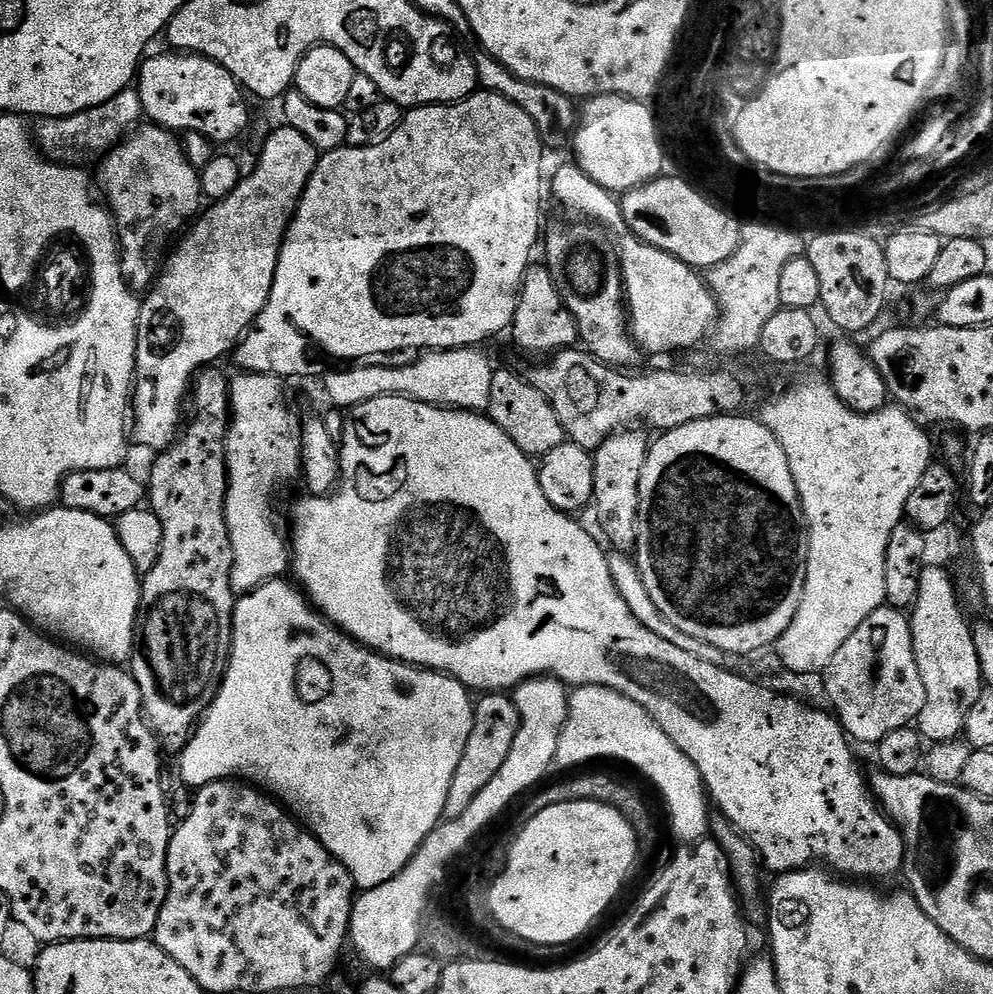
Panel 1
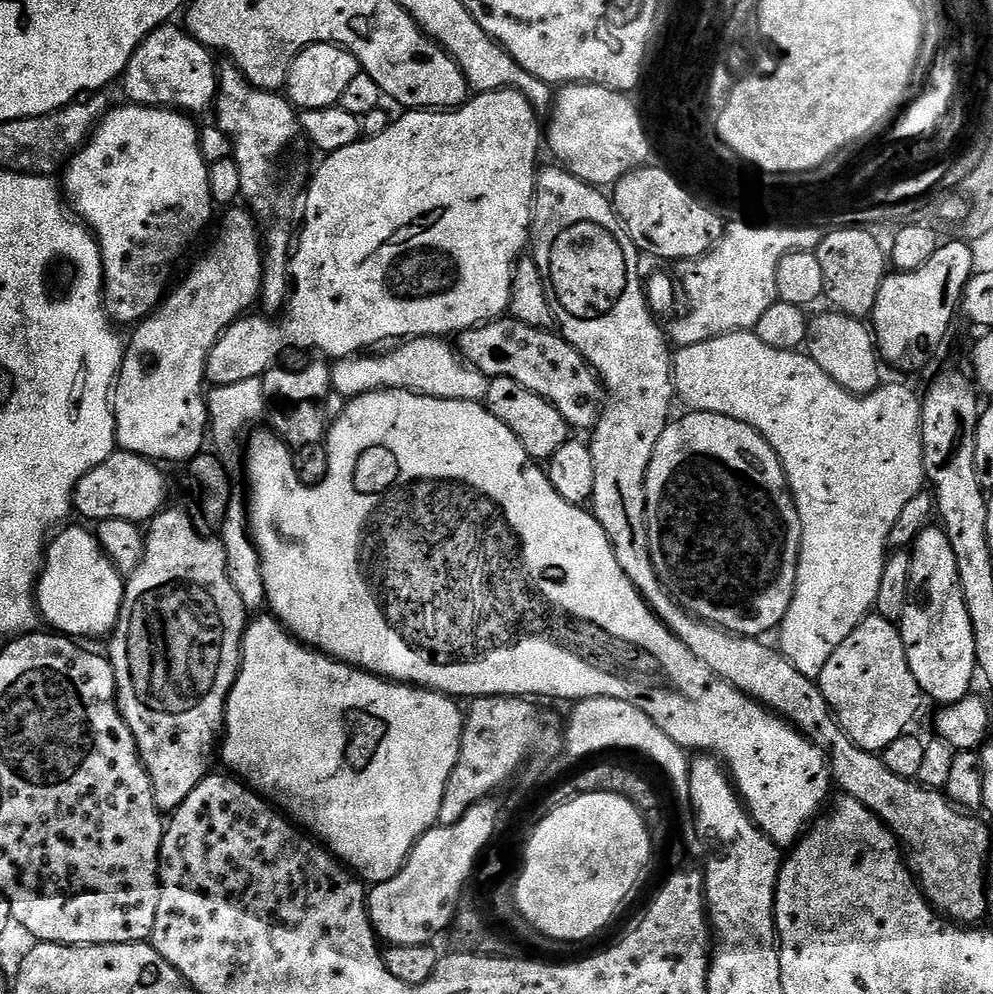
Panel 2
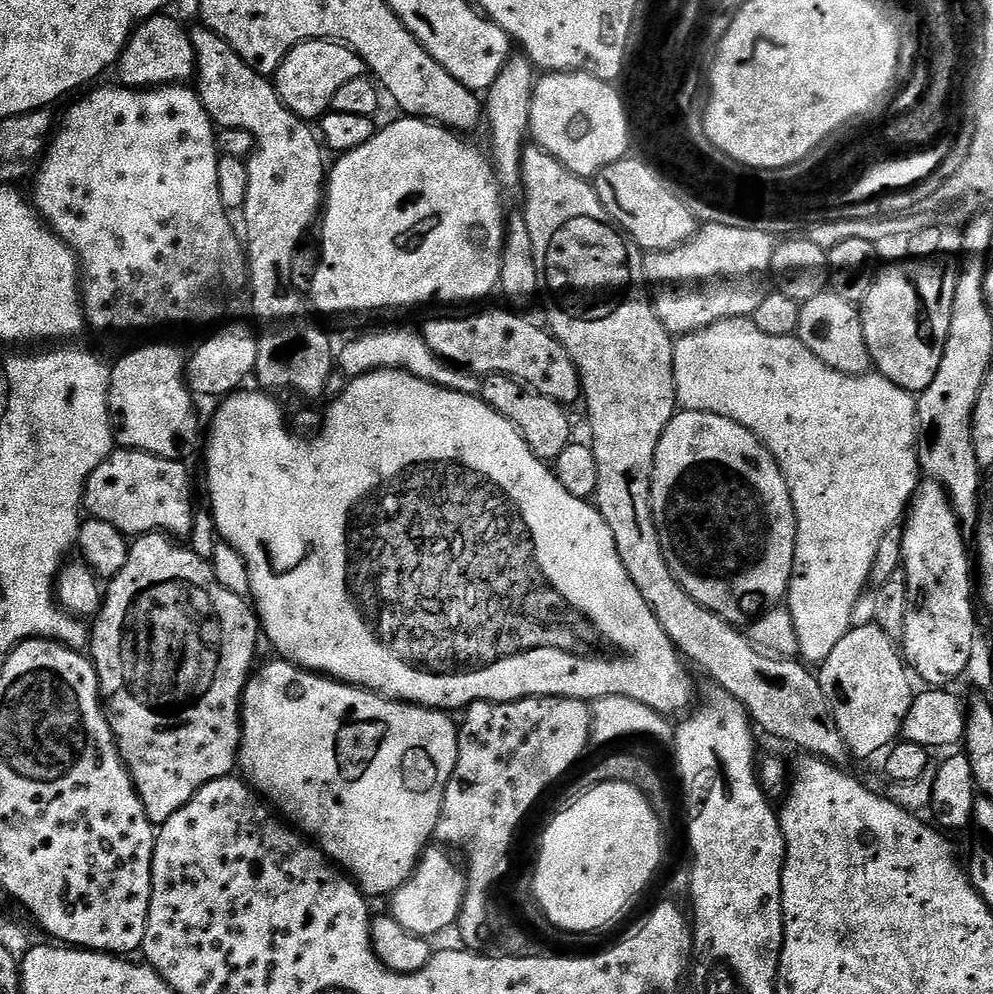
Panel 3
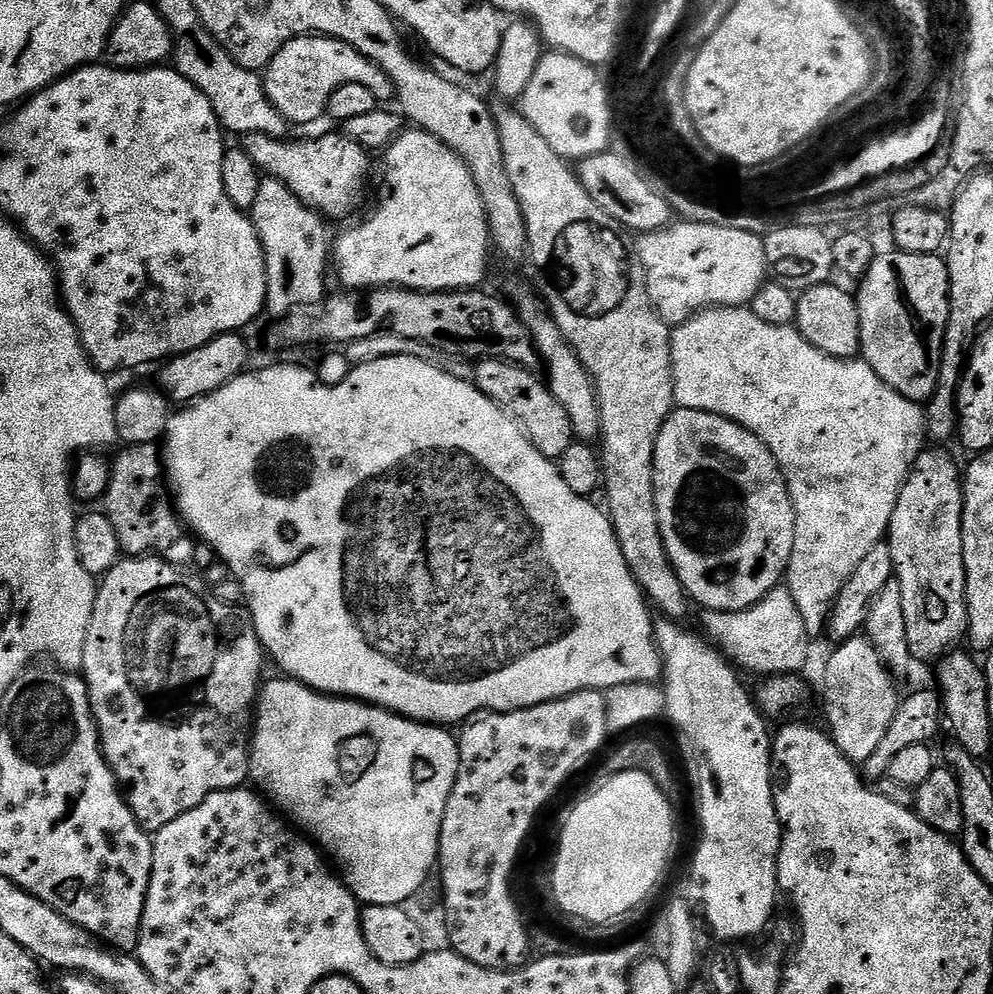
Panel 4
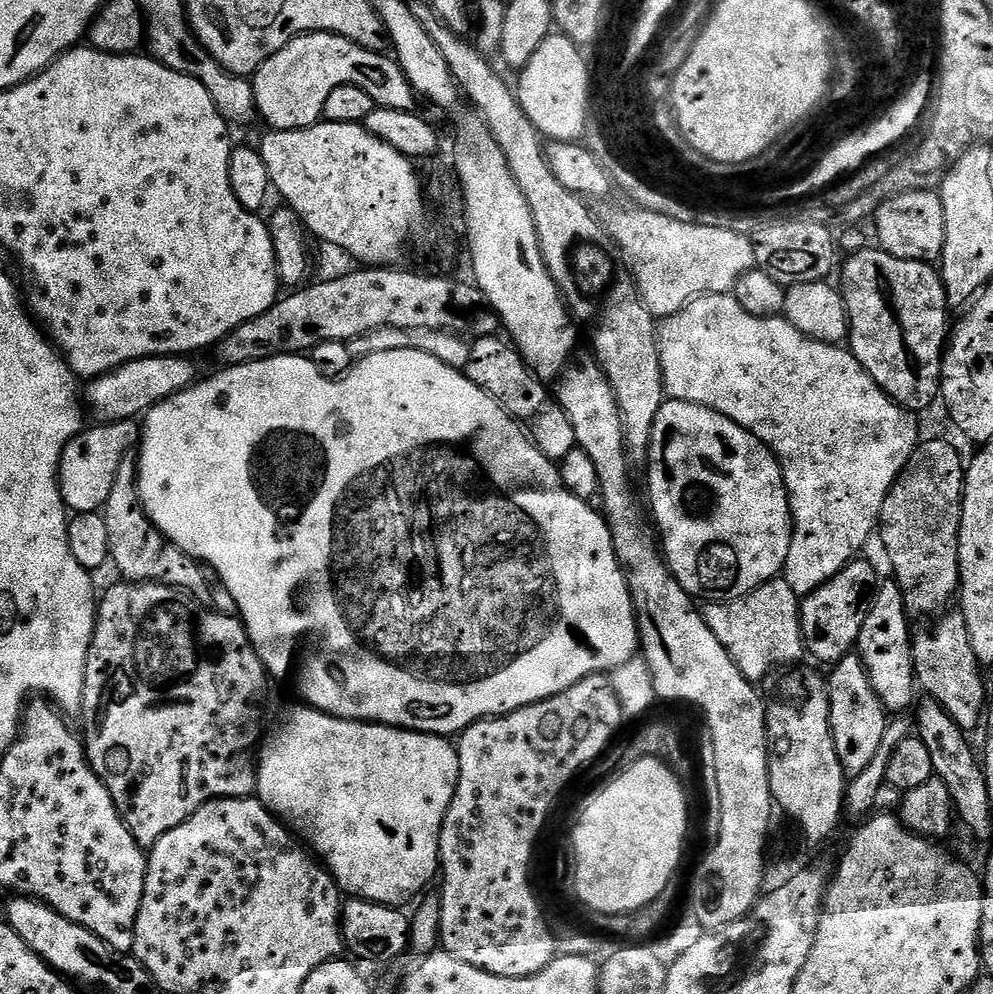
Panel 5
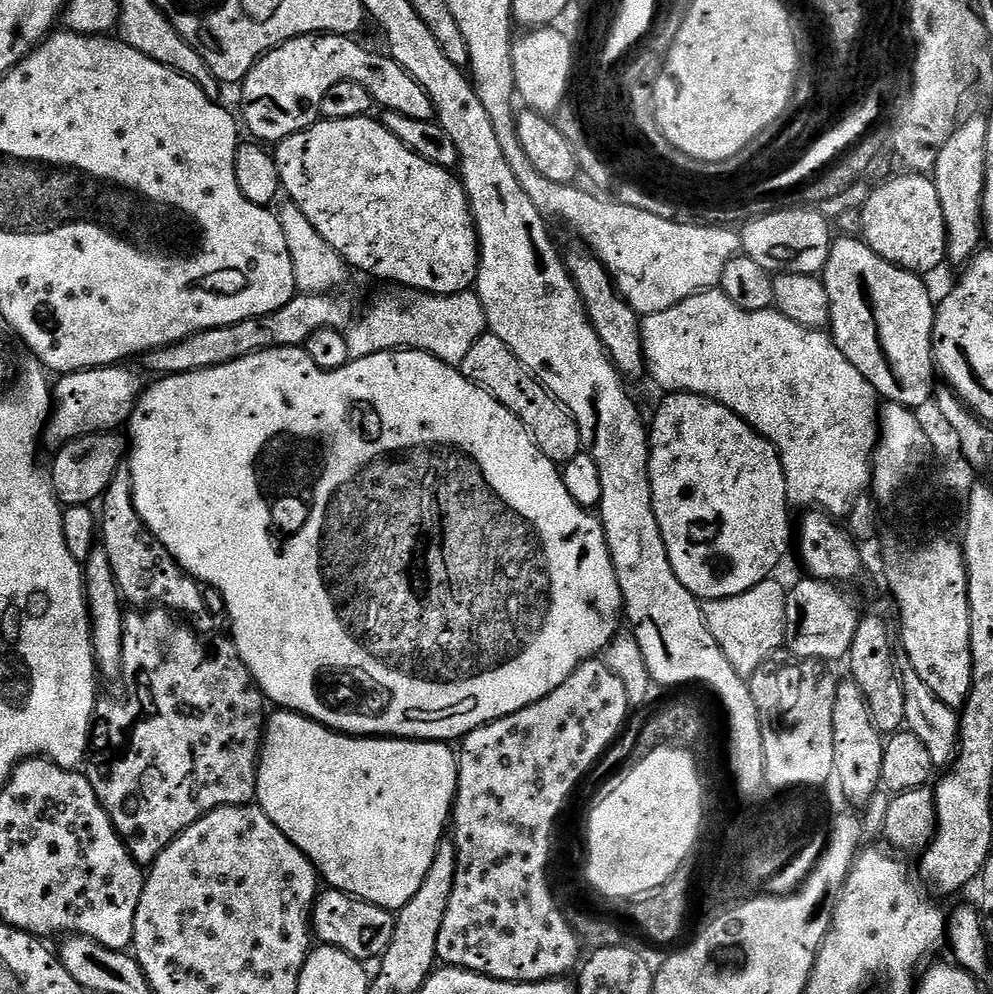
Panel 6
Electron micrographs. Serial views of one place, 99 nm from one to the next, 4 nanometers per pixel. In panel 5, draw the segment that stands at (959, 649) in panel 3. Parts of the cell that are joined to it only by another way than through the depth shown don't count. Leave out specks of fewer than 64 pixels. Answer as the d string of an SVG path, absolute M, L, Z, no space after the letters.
M928 438L921 439L917 444L914 454L910 454L910 458L906 462L906 466L900 471L900 476L894 482L894 486L890 490L890 494L886 494L886 502L880 511L880 518L878 521L878 540L884 543L884 552L888 555L888 560L892 563L894 579L899 584L904 601L906 602L906 610L909 617L916 618L916 616L932 616L936 618L941 615L949 607L948 603L953 603L954 597L957 595L960 587L960 563L958 562L958 542L960 541L960 508L964 504L964 473L966 471L965 457L960 457L960 452L948 440L928 440Z

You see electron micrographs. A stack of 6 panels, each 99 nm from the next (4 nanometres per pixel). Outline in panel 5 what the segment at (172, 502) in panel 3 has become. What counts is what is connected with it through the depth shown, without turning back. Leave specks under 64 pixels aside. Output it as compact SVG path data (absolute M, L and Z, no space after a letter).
M129 454L122 458L122 466L118 466L118 478L114 478L114 490L110 490L110 498L106 498L102 505L102 515L106 518L106 531L110 537L111 563L116 563L116 568L124 575L121 577L125 581L182 588L205 606L213 603L212 592L208 589L209 573L200 561L174 546L174 542L166 539L154 526L152 519L144 513L144 505L140 503L138 460L135 455Z

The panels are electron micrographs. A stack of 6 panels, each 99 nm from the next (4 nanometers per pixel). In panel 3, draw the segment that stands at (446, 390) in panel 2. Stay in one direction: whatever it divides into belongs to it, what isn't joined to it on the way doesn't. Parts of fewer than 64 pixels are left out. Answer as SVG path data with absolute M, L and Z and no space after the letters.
M388 328L385 332L372 332L369 336L360 336L357 340L342 345L341 348L339 345L338 368L349 378L365 376L367 372L377 372L383 368L401 368L402 371L437 384L440 388L469 394L479 393L482 383L481 377L455 367L438 354L434 354L434 350L426 346L424 337L419 331L407 332L404 328Z

